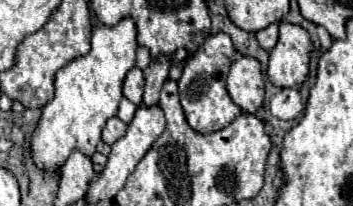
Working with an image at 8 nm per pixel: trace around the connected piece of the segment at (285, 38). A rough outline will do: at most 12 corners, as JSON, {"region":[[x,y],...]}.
{"region":[[280,23],[268,79],[300,89],[310,71],[306,29]]}

